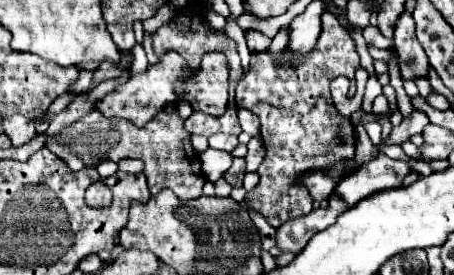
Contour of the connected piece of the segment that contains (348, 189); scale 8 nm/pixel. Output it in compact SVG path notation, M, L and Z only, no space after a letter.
M379 153L379 157L359 169L355 173L349 173L335 185L335 193L351 207L359 203L363 197L369 197L371 193L377 193L379 189L399 187L403 183L403 177L411 171L411 167L403 161L389 159L385 153Z

